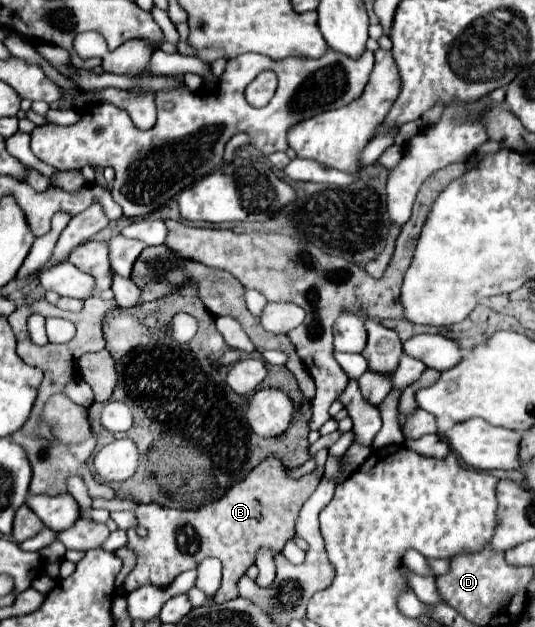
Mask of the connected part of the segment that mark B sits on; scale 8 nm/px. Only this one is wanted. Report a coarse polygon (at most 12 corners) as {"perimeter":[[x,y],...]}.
{"perimeter":[[277,458],[199,510],[137,506],[123,588],[223,562],[215,602],[285,546],[319,478]]}

